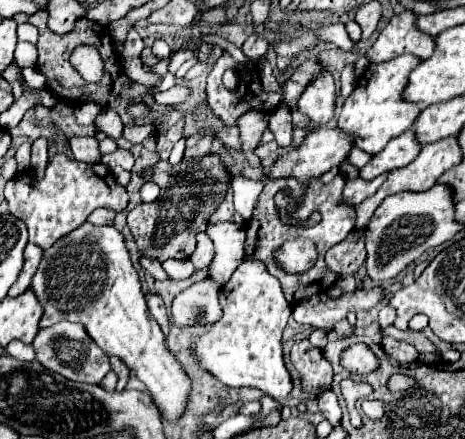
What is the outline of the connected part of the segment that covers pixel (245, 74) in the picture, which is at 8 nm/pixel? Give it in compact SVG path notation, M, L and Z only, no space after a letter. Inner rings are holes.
M223 54L217 60L207 78L207 102L211 110L229 126L235 124L235 120L249 110L273 110L279 100L279 94L267 94L261 88L259 72L255 72L253 68L239 68L229 54ZM229 66L235 66L239 74L239 90L235 90L235 94L229 92L221 82L221 76Z

